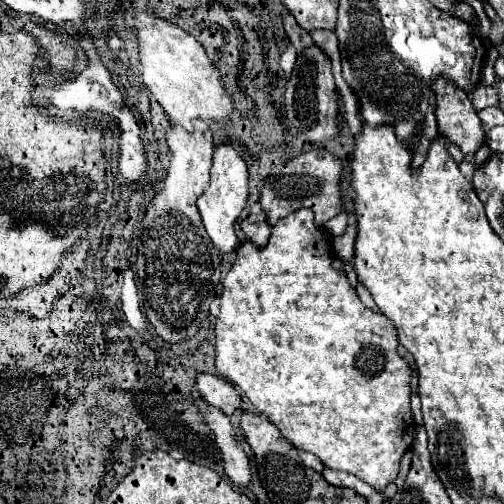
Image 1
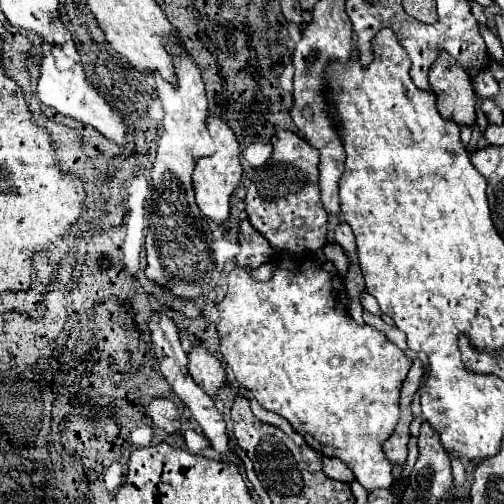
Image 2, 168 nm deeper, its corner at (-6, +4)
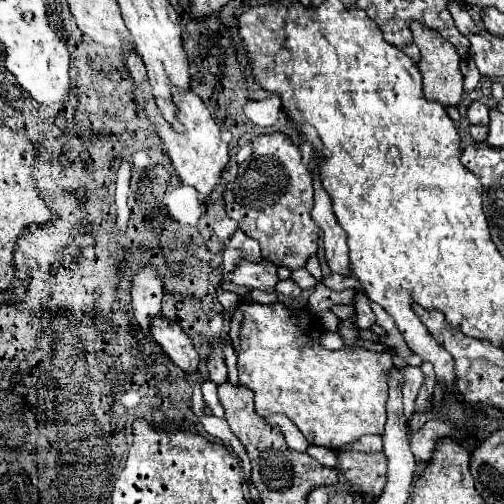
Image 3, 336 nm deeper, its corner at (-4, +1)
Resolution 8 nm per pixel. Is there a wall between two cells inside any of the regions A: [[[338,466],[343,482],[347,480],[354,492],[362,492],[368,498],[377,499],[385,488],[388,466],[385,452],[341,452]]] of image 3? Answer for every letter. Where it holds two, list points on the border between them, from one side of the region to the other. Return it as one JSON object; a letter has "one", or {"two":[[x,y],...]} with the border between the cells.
{"A":"one"}

